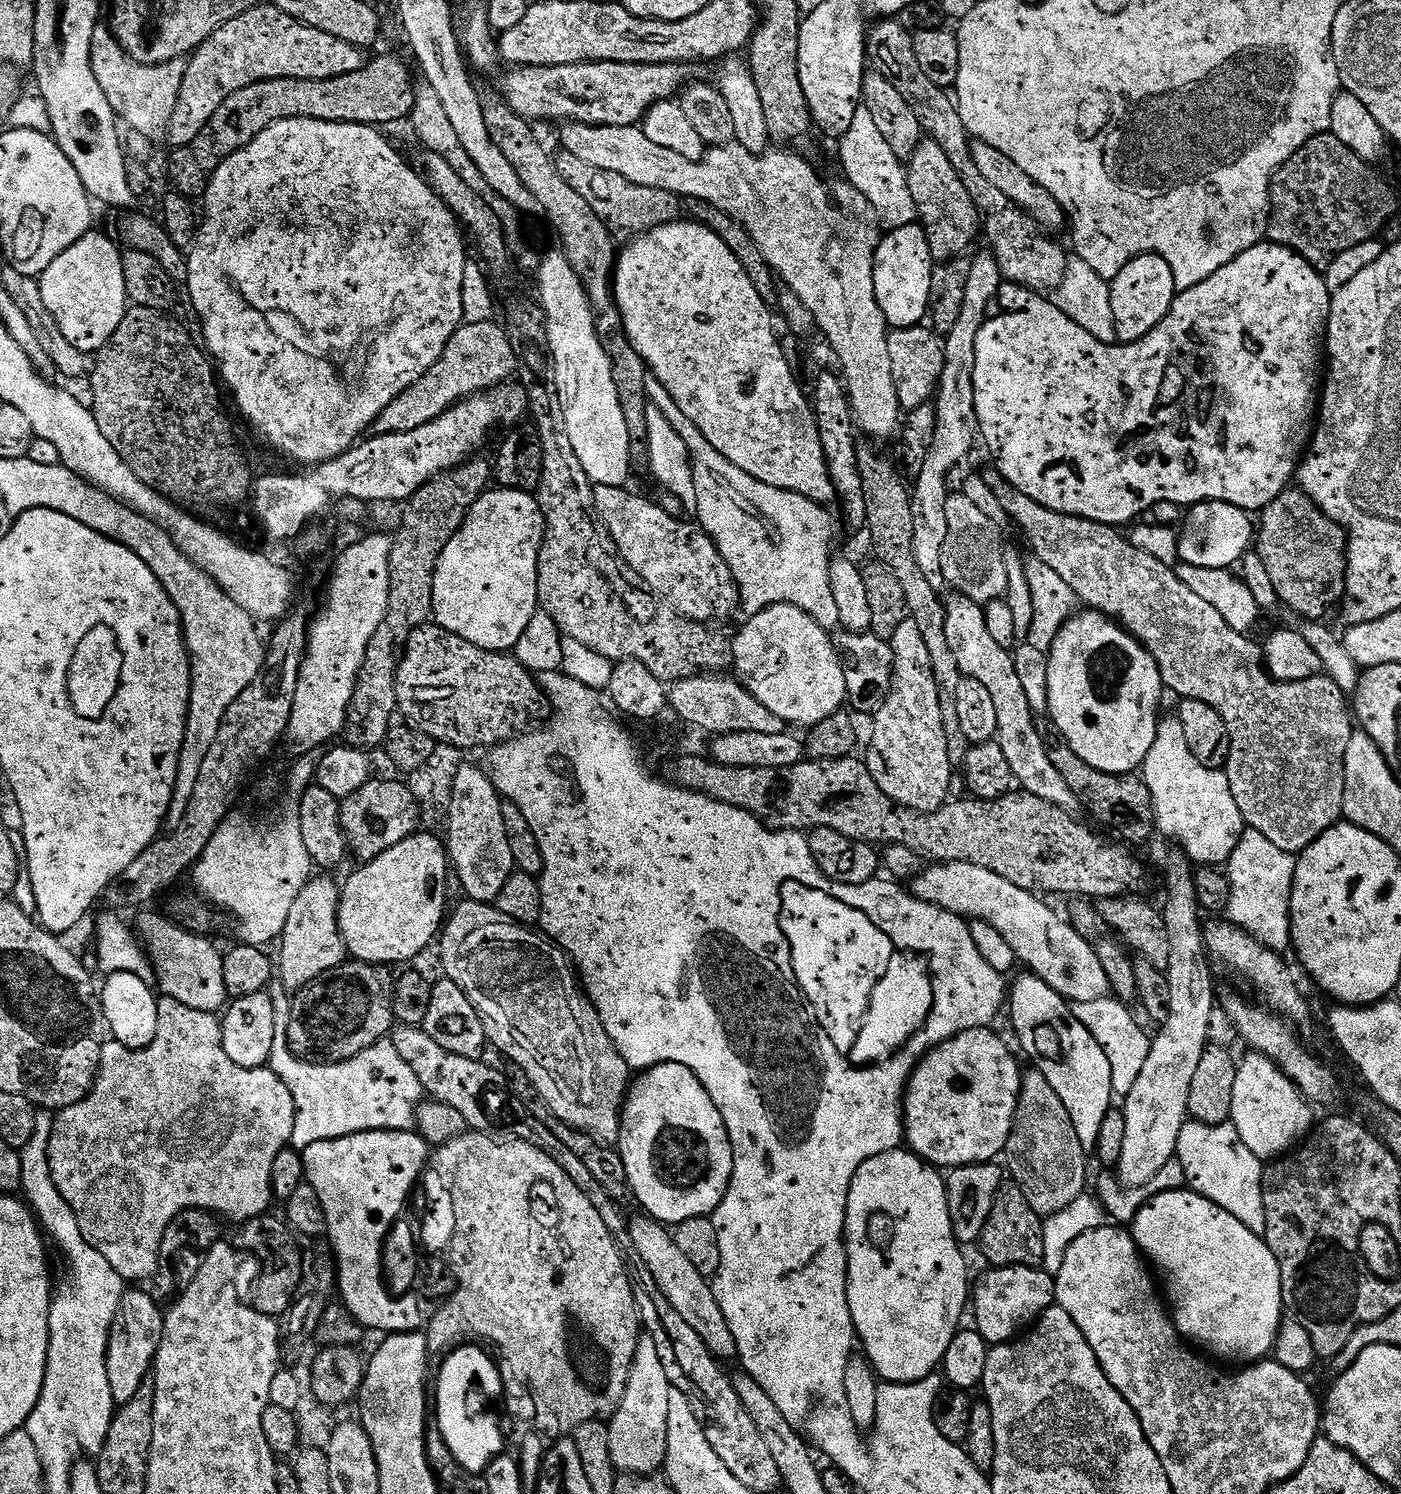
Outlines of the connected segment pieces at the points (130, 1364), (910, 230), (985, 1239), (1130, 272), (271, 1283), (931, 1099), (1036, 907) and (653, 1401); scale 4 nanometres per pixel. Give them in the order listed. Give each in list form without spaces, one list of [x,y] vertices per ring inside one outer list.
[[[125,1291],[110,1330],[110,1342],[106,1350],[106,1378],[110,1378],[110,1394],[117,1406],[130,1402],[130,1398],[142,1390],[142,1382],[149,1379],[162,1342],[165,1313],[162,1308],[160,1312],[156,1305],[157,1297],[151,1291],[148,1292]]]
[[[919,223],[885,231],[879,237],[874,262],[874,294],[878,294],[878,306],[892,328],[915,328],[923,321],[920,319],[928,316],[933,267],[930,246]]]
[[[1005,1182],[994,1198],[978,1249],[992,1268],[1040,1268],[1044,1260],[1044,1224],[1040,1215],[1030,1210],[1030,1202],[1026,1202],[1026,1194],[1022,1194],[1018,1185]]]
[[[1144,252],[1126,262],[1126,266],[1122,266],[1120,273],[1110,282],[1110,310],[1114,310],[1117,341],[1133,344],[1146,338],[1146,334],[1150,334],[1150,330],[1154,330],[1154,326],[1166,318],[1177,295],[1174,270],[1170,270],[1170,262],[1166,262],[1166,258]]]
[[[265,1214],[263,1216],[256,1216],[252,1220],[243,1221],[239,1225],[240,1233],[237,1234],[234,1244],[241,1253],[249,1252],[252,1256],[257,1256],[260,1259],[260,1281],[256,1284],[256,1297],[250,1300],[253,1308],[258,1309],[262,1314],[273,1318],[280,1318],[288,1308],[295,1302],[295,1294],[298,1290],[299,1283],[302,1281],[302,1262],[304,1252],[298,1243],[297,1237],[294,1235],[291,1228],[283,1219],[280,1220],[273,1214]]]
[[[991,1027],[975,1028],[958,1033],[954,1038],[943,1040],[937,1048],[932,1048],[925,1056],[920,1059],[912,1075],[908,1077],[908,1087],[904,1090],[904,1135],[906,1144],[911,1151],[917,1156],[921,1156],[928,1164],[935,1166],[940,1170],[951,1170],[961,1168],[967,1164],[987,1164],[995,1161],[1003,1153],[1006,1142],[1012,1133],[1012,1119],[1016,1116],[1016,1107],[1020,1097],[1020,1078],[1022,1067],[1016,1061],[1017,1053],[1008,1049],[1008,1044],[999,1036],[998,1033],[992,1032]]]
[[[966,862],[929,863],[912,877],[910,887],[917,900],[950,910],[969,921],[981,920],[994,926],[1010,942],[1017,961],[1072,1004],[1103,1000],[1109,995],[1106,970],[1098,962],[1093,941],[1075,932],[1061,913],[1060,917],[1050,905],[1040,901],[1043,899],[1037,893],[1022,890],[1014,882],[1006,882],[1006,878],[998,878],[998,874]]]
[[[641,1335],[638,1348],[634,1350],[634,1362],[630,1366],[630,1378],[626,1378],[626,1394],[622,1394],[622,1402],[618,1410],[607,1421],[610,1430],[610,1458],[614,1462],[617,1473],[630,1476],[651,1476],[659,1473],[666,1458],[666,1422],[670,1418],[670,1394],[674,1391],[666,1378],[665,1369],[658,1359],[657,1347],[648,1335]]]

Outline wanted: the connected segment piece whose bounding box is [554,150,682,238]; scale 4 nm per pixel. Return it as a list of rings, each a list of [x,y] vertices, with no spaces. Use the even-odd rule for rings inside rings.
[[[563,150],[557,152],[554,159],[558,174],[562,174],[562,178],[566,178],[566,182],[570,182],[570,186],[574,186],[574,190],[578,190],[586,202],[590,202],[590,210],[594,210],[594,214],[598,214],[607,224],[613,237],[635,238],[672,220],[681,219],[681,197],[666,190],[654,190],[654,186],[638,186],[630,182],[630,178],[622,178],[622,174],[598,170],[598,166],[590,166],[582,162],[582,158],[574,158],[574,154]]]

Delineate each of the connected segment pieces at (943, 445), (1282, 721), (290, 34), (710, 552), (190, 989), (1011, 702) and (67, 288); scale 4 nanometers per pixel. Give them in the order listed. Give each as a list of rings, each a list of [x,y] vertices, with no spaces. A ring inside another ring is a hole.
[[[984,250],[981,256],[971,257],[970,275],[966,277],[966,299],[962,301],[962,314],[958,314],[958,322],[954,322],[954,330],[950,330],[943,337],[944,365],[940,375],[940,385],[936,388],[934,403],[936,405],[936,425],[934,426],[934,440],[930,442],[930,450],[922,462],[922,470],[914,478],[914,487],[911,489],[912,513],[914,514],[914,562],[918,562],[918,570],[926,576],[926,582],[937,590],[945,587],[942,574],[942,562],[944,561],[944,546],[948,543],[948,525],[950,523],[950,507],[948,497],[950,491],[947,488],[947,480],[956,471],[955,468],[972,452],[972,447],[978,444],[978,425],[976,423],[976,411],[974,410],[974,350],[978,330],[982,330],[984,321],[989,319],[988,307],[993,307],[994,301],[1000,295],[1002,277],[1000,267],[991,251]]]
[[[995,470],[985,471],[983,478],[990,486],[990,490],[994,490],[998,502],[1002,502],[1002,510],[1005,517],[1009,521],[1013,520],[1024,531],[1024,536],[1028,539],[1029,546],[1032,547],[1030,549],[1031,555],[1042,558],[1042,562],[1046,562],[1046,566],[1051,566],[1066,581],[1066,586],[1070,586],[1070,590],[1074,590],[1076,599],[1081,605],[1087,606],[1096,612],[1101,612],[1102,615],[1107,616],[1110,620],[1115,620],[1135,640],[1139,640],[1145,650],[1154,658],[1154,662],[1160,671],[1162,682],[1169,693],[1171,691],[1177,692],[1177,697],[1185,700],[1206,702],[1206,706],[1214,706],[1214,710],[1218,710],[1218,714],[1222,714],[1222,722],[1226,722],[1226,730],[1230,730],[1230,754],[1228,755],[1228,763],[1226,765],[1228,781],[1230,782],[1230,794],[1234,794],[1234,802],[1238,802],[1238,810],[1242,810],[1242,818],[1247,827],[1258,830],[1258,834],[1262,834],[1265,838],[1270,838],[1270,842],[1274,842],[1274,846],[1278,846],[1278,850],[1299,854],[1304,849],[1310,847],[1323,832],[1341,823],[1344,815],[1344,759],[1346,758],[1346,745],[1350,742],[1354,731],[1354,716],[1350,711],[1349,697],[1335,685],[1335,682],[1330,677],[1321,674],[1319,676],[1311,676],[1305,680],[1299,680],[1298,682],[1273,680],[1262,667],[1261,645],[1259,643],[1255,644],[1250,638],[1251,635],[1239,632],[1230,626],[1230,623],[1226,622],[1226,619],[1218,614],[1218,610],[1214,606],[1206,602],[1205,599],[1198,598],[1198,595],[1194,594],[1189,586],[1184,585],[1171,567],[1168,569],[1158,557],[1151,556],[1146,549],[1139,548],[1136,544],[1131,544],[1124,536],[1119,536],[1116,533],[1119,531],[1113,525],[1090,522],[1086,518],[1078,518],[1077,516],[1050,510],[1046,506],[1034,502],[1034,498],[1022,494],[1017,488],[1013,488]]]
[[[262,2],[256,8],[246,10],[238,18],[226,22],[210,37],[202,47],[191,53],[184,70],[182,90],[178,94],[178,106],[174,106],[174,114],[170,118],[167,143],[172,143],[173,149],[186,146],[202,134],[202,126],[210,122],[214,110],[230,98],[238,90],[263,80],[274,78],[338,78],[342,74],[354,74],[366,63],[366,56],[361,49],[350,46],[350,42],[342,42],[342,38],[334,38],[331,34],[322,34],[322,30],[314,30],[294,18],[290,14],[282,14],[270,2]]]
[[[601,484],[595,485],[594,493],[595,493],[595,503],[594,503],[594,512],[595,515],[598,517],[600,515],[599,523],[602,525],[604,523],[603,531],[606,533],[608,531],[607,539],[611,541],[613,540],[616,543],[615,551],[618,553],[619,559],[623,561],[627,567],[631,568],[633,573],[643,583],[646,585],[649,592],[657,595],[660,597],[664,603],[668,604],[670,607],[673,608],[680,616],[685,616],[687,620],[696,620],[700,624],[708,624],[712,622],[712,619],[716,619],[716,622],[724,622],[720,620],[724,620],[727,618],[728,615],[731,614],[732,611],[737,611],[738,605],[740,603],[740,591],[736,589],[736,583],[734,582],[734,576],[730,574],[730,568],[726,566],[726,562],[720,555],[718,554],[718,550],[716,549],[716,543],[707,536],[704,532],[703,528],[697,526],[695,523],[692,524],[683,524],[683,519],[677,518],[669,514],[665,508],[660,507],[659,503],[655,499],[647,500],[644,496],[639,496],[636,492],[628,492],[629,489],[627,487],[623,488],[615,488],[614,486],[602,486]]]
[[[152,910],[141,911],[141,916],[134,920],[134,931],[152,961],[159,991],[182,1002],[182,1006],[190,1006],[190,1010],[219,1013],[229,999],[226,982],[222,979],[224,957],[221,949],[216,949],[207,935],[186,930],[165,913],[164,917],[160,912],[148,911]]]
[[[959,594],[949,597],[944,600],[944,618],[950,651],[954,653],[954,662],[958,662],[961,677],[969,676],[982,682],[990,699],[994,701],[994,714],[998,717],[994,739],[998,746],[1002,746],[1002,754],[1006,754],[1006,763],[1012,771],[1013,781],[1023,791],[1034,794],[1034,798],[1042,798],[1042,802],[1050,802],[1073,814],[1079,813],[1081,806],[1078,798],[1074,798],[1074,790],[1070,790],[1062,774],[1054,770],[1054,762],[1050,762],[1048,757],[1049,745],[1044,744],[1036,729],[1032,704],[1028,701],[1030,690],[1022,686],[1022,681],[1018,678],[1018,670],[1012,661],[1013,653],[994,642],[990,630],[986,630],[986,618],[981,605]]]
[[[88,232],[70,246],[39,277],[42,299],[70,345],[83,354],[99,352],[118,330],[130,307],[126,278],[122,278],[122,252],[111,235]]]

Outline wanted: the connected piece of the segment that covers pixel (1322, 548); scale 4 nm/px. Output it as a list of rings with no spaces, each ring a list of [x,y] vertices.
[[[1286,490],[1259,513],[1254,550],[1278,586],[1280,604],[1305,620],[1323,621],[1332,599],[1344,592],[1348,536],[1306,493]]]

